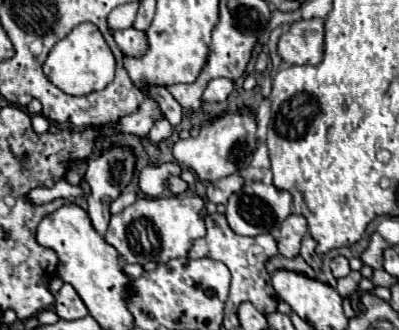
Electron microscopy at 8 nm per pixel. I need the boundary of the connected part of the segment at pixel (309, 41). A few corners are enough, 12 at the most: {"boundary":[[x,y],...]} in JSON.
{"boundary":[[301,19],[281,35],[289,65],[321,63],[325,21]]}

